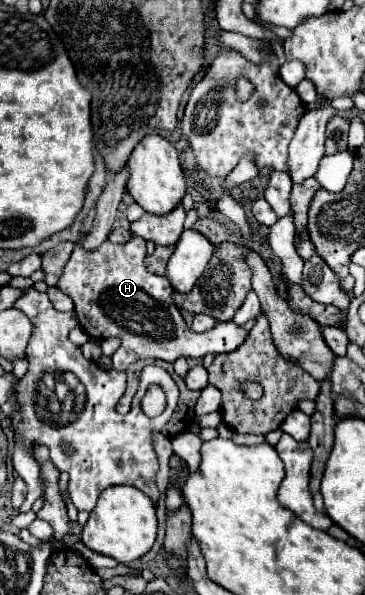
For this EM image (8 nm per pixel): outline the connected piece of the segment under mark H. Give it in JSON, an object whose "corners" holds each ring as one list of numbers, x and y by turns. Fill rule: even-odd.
{"corners":[[136,235,124,245,114,245,106,239,92,251,76,245,62,269,62,275,58,277,58,289,74,299,80,327,86,329,90,337,122,339,118,351,112,355,112,367,116,371,126,371,132,363,148,357,172,363,180,355,186,355,190,359,204,357,208,353,228,353,246,339,246,331,232,321,218,323,216,329,210,329,206,333,194,333,192,329,188,329,180,309,172,299,172,285,166,277,148,271,144,257,146,241]]}

